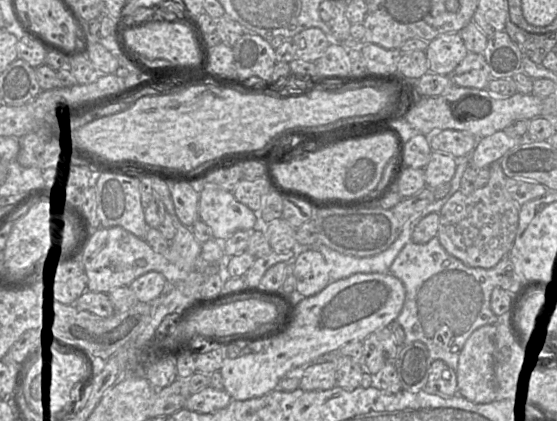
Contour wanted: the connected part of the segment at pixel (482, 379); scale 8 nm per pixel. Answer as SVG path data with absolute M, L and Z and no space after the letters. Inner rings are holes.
M485 325L475 330L460 354L456 368L457 394L474 403L497 400L492 357L495 325Z

